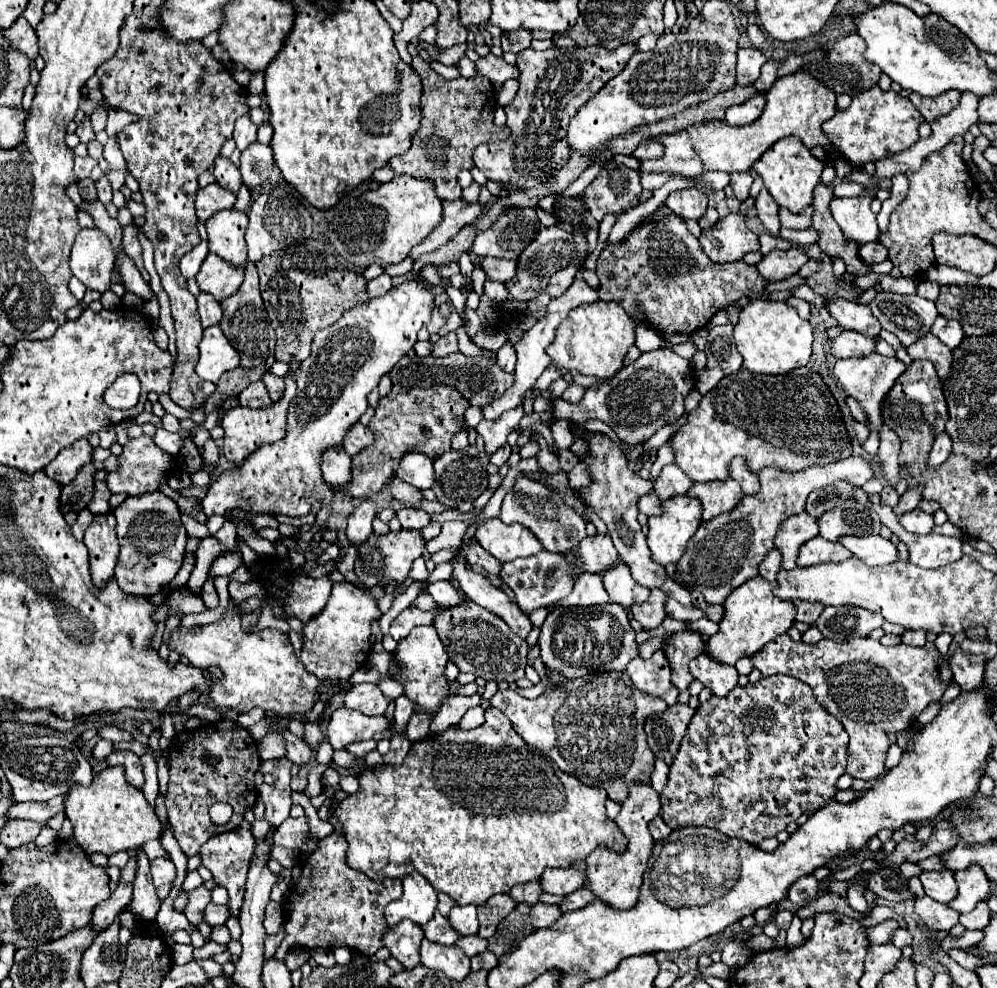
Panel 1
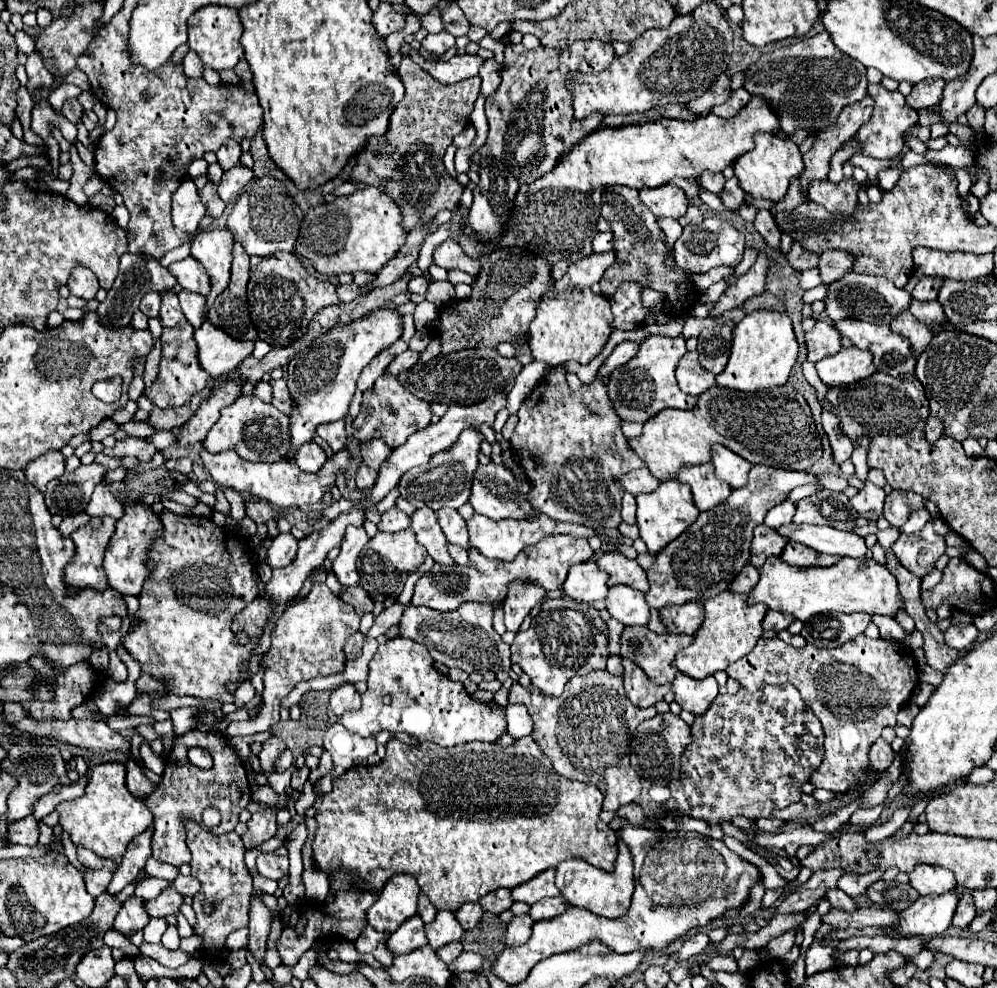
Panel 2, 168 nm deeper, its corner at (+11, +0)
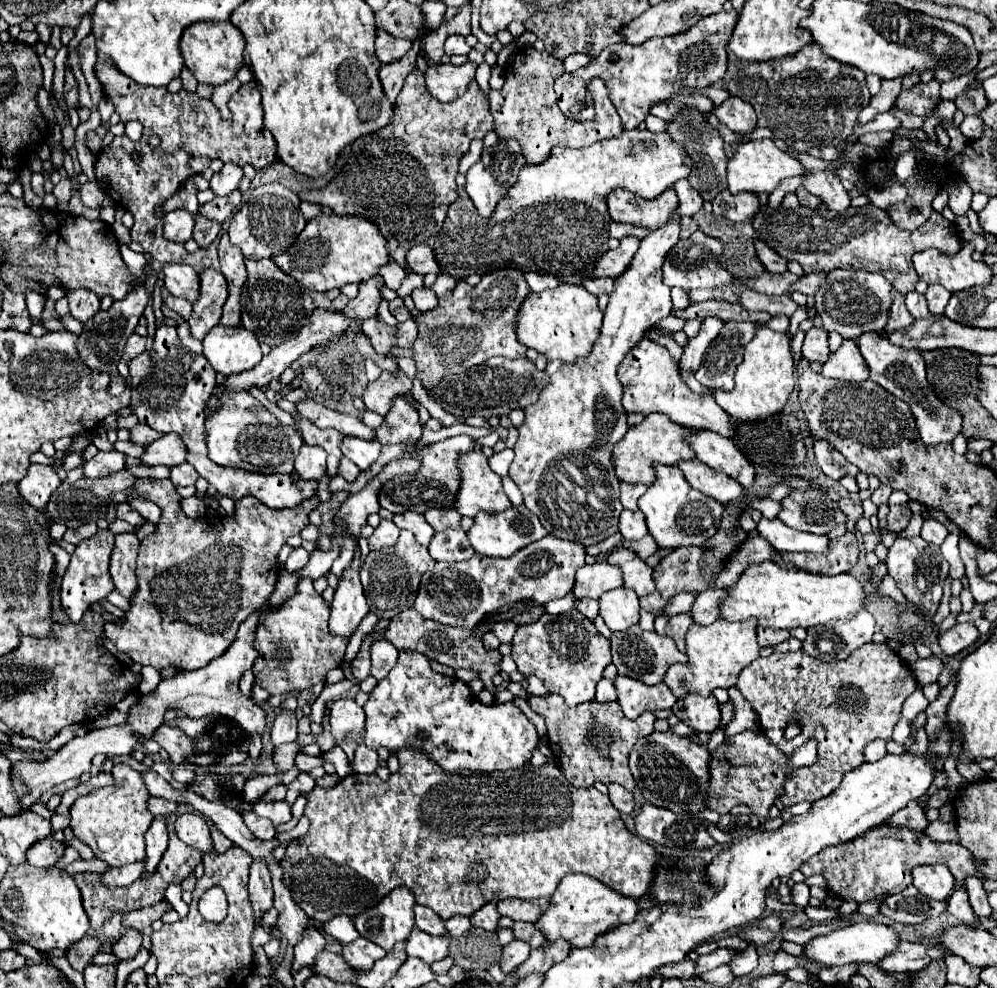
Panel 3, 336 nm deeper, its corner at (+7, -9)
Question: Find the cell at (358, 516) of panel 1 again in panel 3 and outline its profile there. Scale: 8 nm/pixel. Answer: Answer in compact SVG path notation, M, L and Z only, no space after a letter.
M359 549L355 551L353 565L345 571L345 575L339 579L339 587L335 591L335 599L331 603L331 619L329 619L329 631L331 635L351 639L357 631L363 617L369 613L365 593L361 589L359 581Z

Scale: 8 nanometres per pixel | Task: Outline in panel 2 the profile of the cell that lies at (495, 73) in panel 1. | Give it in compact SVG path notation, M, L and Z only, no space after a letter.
M411 50L413 62L421 64L421 68L425 68L433 78L437 78L443 84L455 84L473 76L479 76L479 68L483 66L483 58L481 56L471 56L471 54L463 54L463 56L453 56L447 62L437 62L437 64L429 64L425 62L415 50Z

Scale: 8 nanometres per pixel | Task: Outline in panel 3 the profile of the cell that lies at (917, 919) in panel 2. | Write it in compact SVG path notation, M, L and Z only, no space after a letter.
M853 923L847 925L843 929L835 929L827 935L821 937L813 937L809 943L803 945L803 957L813 959L817 963L823 963L827 967L833 965L847 965L847 963L877 963L881 961L881 957L885 957L885 953L891 953L897 947L899 935L881 923Z

